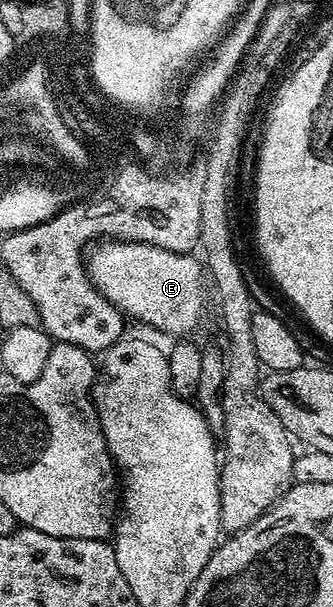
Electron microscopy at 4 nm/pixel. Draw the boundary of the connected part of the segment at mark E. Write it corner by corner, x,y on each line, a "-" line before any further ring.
104,240
96,248
93,254
91,251
87,255
86,273
96,285
96,291
106,296
108,302
115,304
121,314
129,319
137,318
138,321
145,322
146,325
153,326
164,334
192,336
192,333
199,328
200,321
204,318
204,282
206,286
206,270
199,257
191,253
170,252
166,248
151,246
148,242

